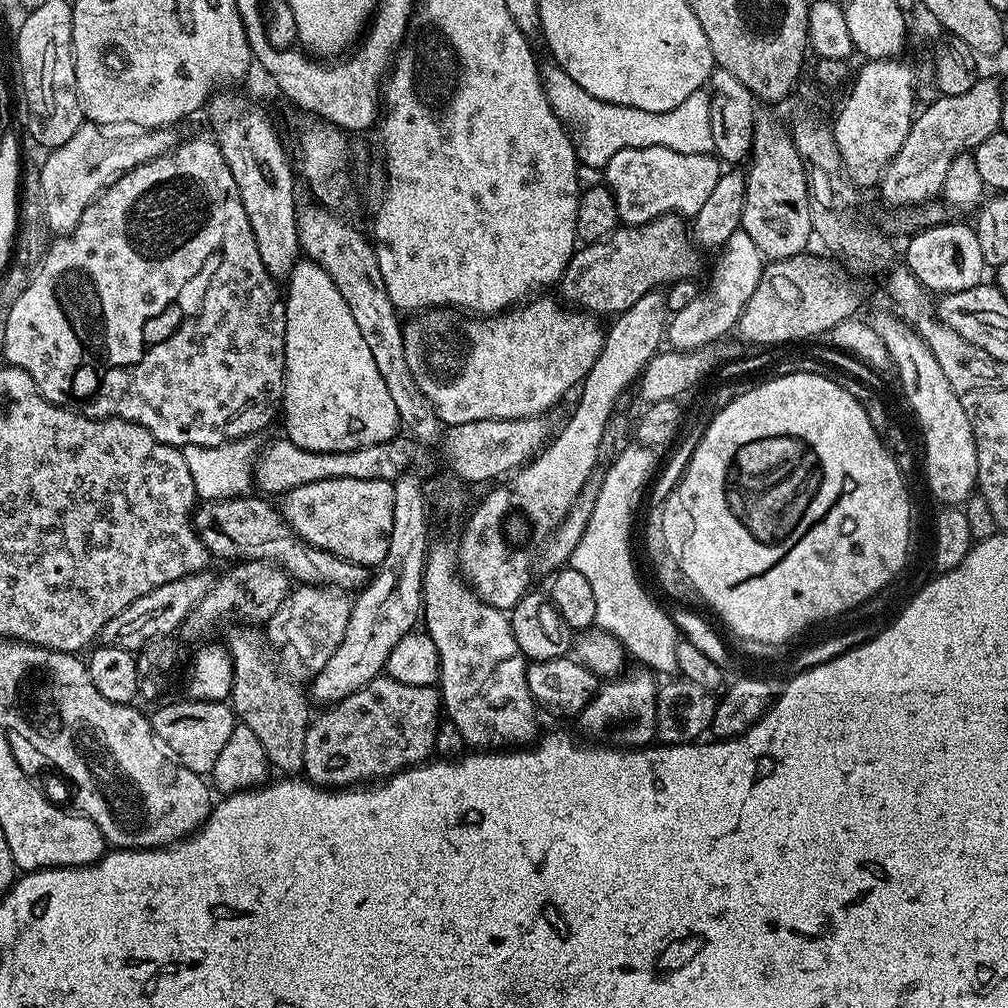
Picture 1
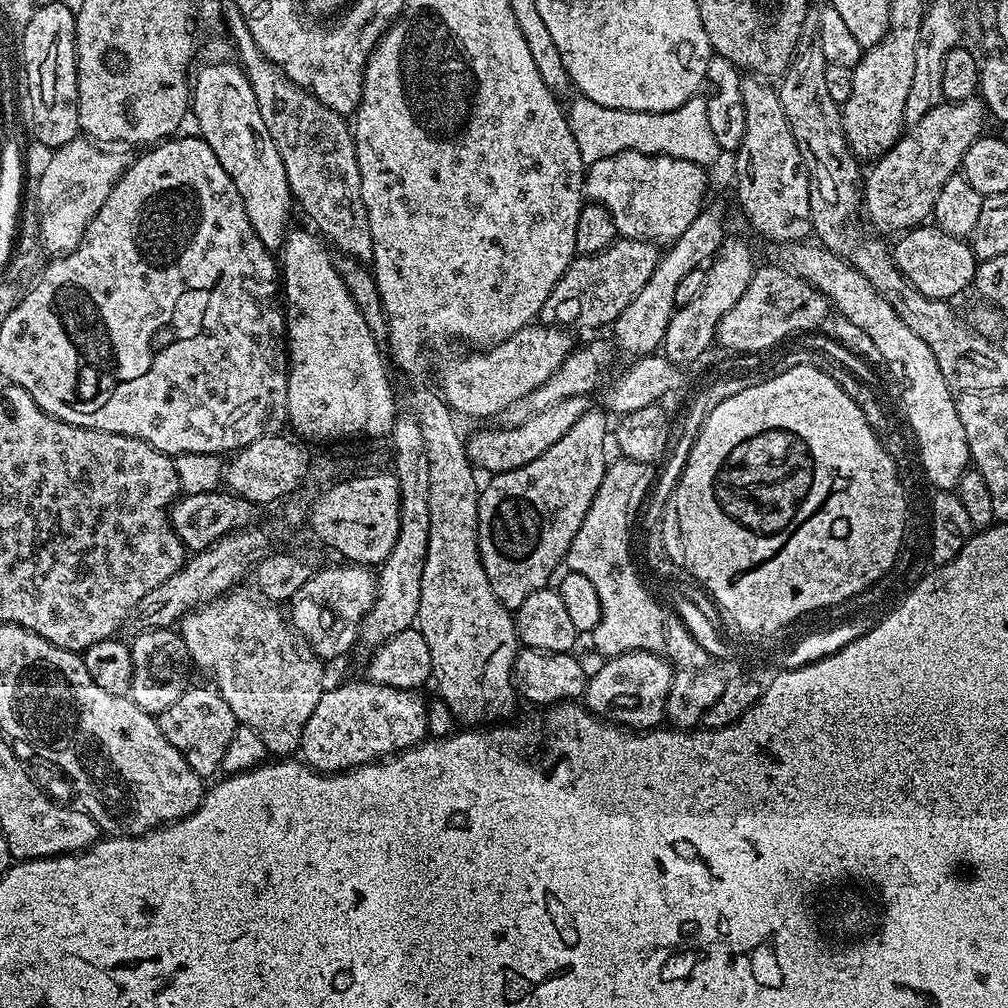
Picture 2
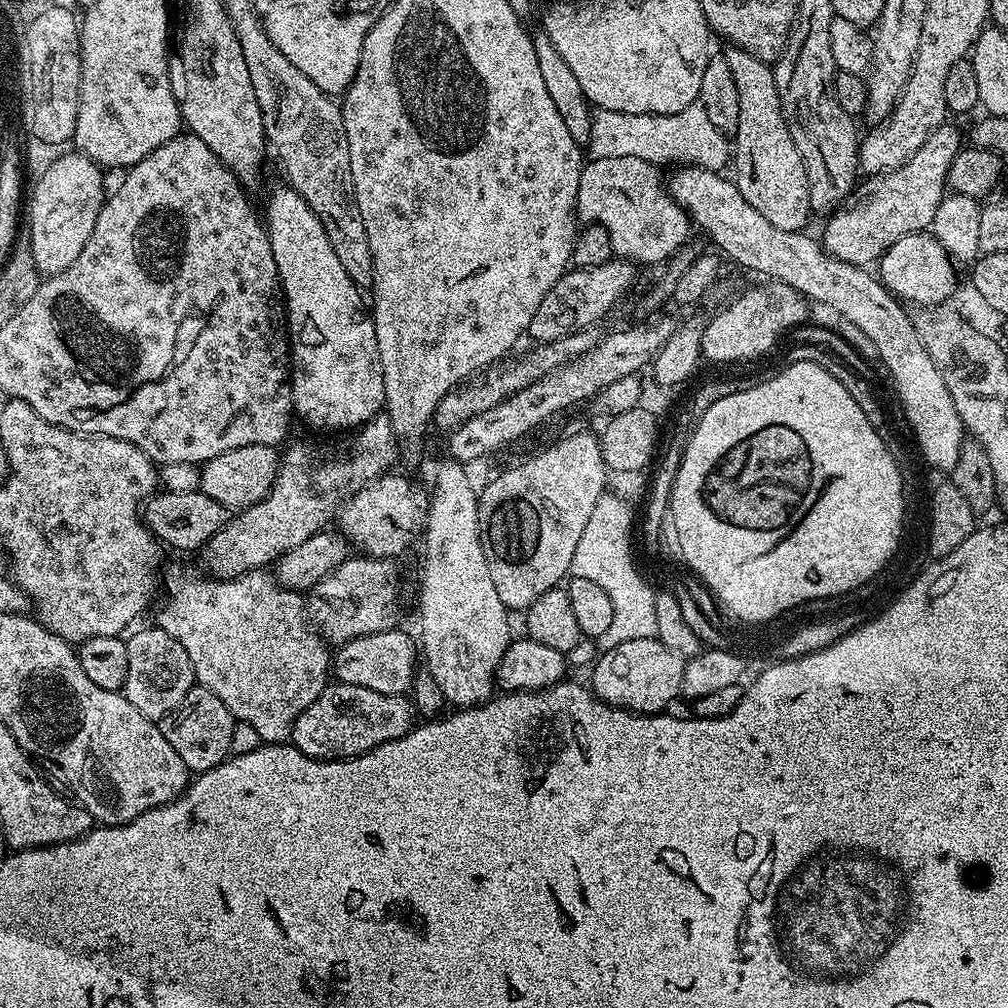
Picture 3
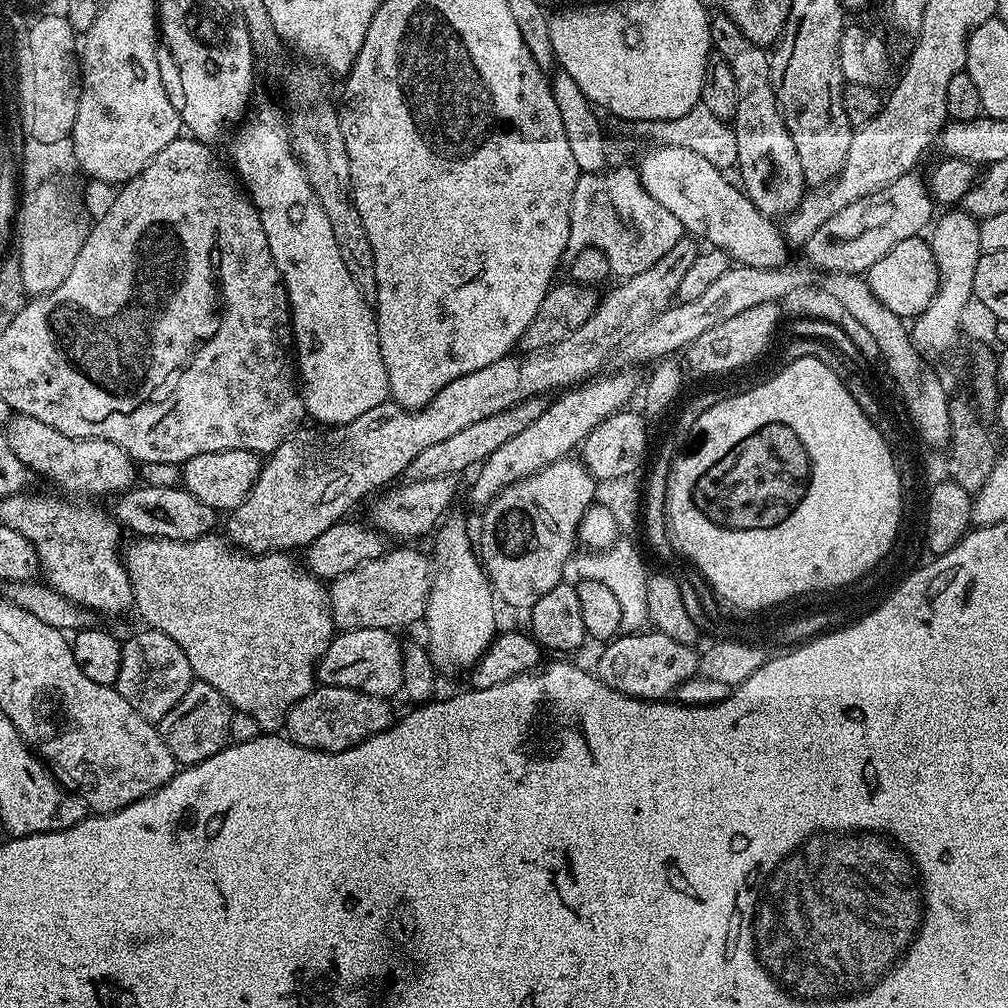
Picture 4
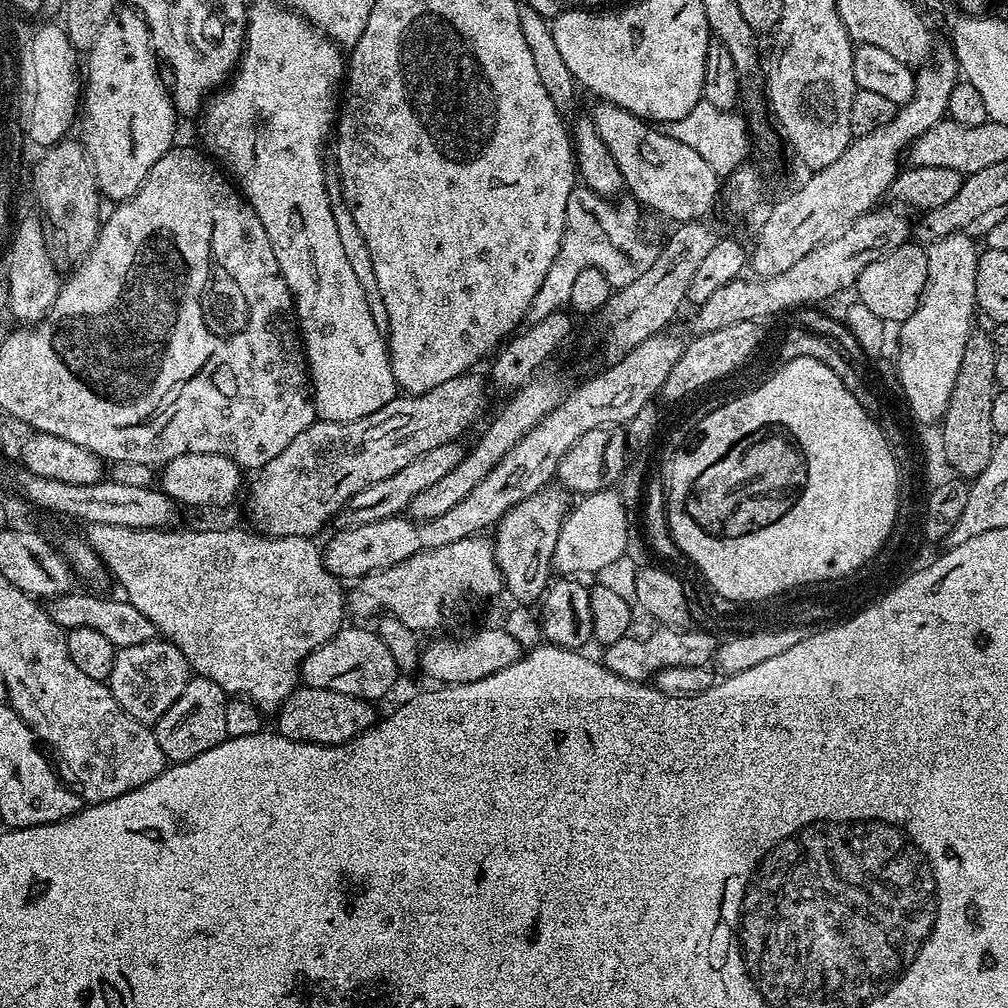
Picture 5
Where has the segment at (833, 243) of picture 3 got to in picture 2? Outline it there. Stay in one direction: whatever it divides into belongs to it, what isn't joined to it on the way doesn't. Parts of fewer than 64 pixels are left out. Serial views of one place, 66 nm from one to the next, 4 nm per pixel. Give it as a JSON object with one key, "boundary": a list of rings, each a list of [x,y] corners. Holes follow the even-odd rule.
{"boundary":[[[977,97],[942,102],[898,139],[887,154],[873,163],[871,167],[873,169],[869,176],[867,173],[862,186],[862,206],[864,214],[867,214],[873,224],[871,227],[882,234],[885,234],[884,232],[898,234],[923,225],[927,221],[925,219],[931,217],[933,206],[937,204],[938,195],[942,192],[942,186],[959,171],[966,150],[983,135],[985,118],[988,118],[985,106]]]}

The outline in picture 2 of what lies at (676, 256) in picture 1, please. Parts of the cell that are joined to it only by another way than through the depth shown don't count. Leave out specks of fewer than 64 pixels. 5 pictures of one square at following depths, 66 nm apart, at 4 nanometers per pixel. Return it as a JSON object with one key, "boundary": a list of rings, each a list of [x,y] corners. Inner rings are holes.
{"boundary":[[[617,238],[609,248],[598,254],[577,255],[554,290],[550,290],[550,298],[546,298],[540,311],[539,323],[565,330],[615,324],[618,314],[622,314],[622,310],[626,310],[626,306],[630,306],[630,302],[634,302],[634,297],[642,291],[642,286],[650,282],[650,274],[654,274],[661,255],[661,249],[647,240],[623,238]]]}

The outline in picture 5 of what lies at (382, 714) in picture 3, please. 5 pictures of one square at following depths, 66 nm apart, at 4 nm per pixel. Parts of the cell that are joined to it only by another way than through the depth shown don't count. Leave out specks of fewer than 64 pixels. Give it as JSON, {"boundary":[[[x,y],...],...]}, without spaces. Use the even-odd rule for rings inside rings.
{"boundary":[[[307,686],[297,687],[275,713],[275,731],[298,744],[344,744],[360,732],[372,727],[378,719],[373,701],[358,696],[338,694],[334,690],[318,690]]]}

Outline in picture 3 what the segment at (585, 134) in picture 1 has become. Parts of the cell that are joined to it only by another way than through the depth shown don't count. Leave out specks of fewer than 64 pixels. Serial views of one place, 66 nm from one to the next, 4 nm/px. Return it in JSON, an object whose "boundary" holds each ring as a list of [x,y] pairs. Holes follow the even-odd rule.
{"boundary":[[[700,103],[686,106],[686,110],[678,110],[678,114],[622,114],[618,110],[596,108],[590,122],[590,138],[586,152],[593,160],[598,158],[642,158],[657,166],[691,166],[705,168],[711,172],[720,172],[730,164],[730,140],[722,134],[722,130],[710,122],[706,110]]]}

